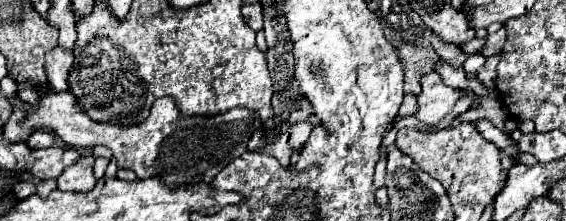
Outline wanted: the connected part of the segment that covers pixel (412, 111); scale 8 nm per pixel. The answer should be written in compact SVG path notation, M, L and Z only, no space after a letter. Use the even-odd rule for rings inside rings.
M404 95L404 103L402 103L402 107L400 107L398 117L394 119L394 125L396 125L400 119L408 117L408 115L416 115L416 95Z

